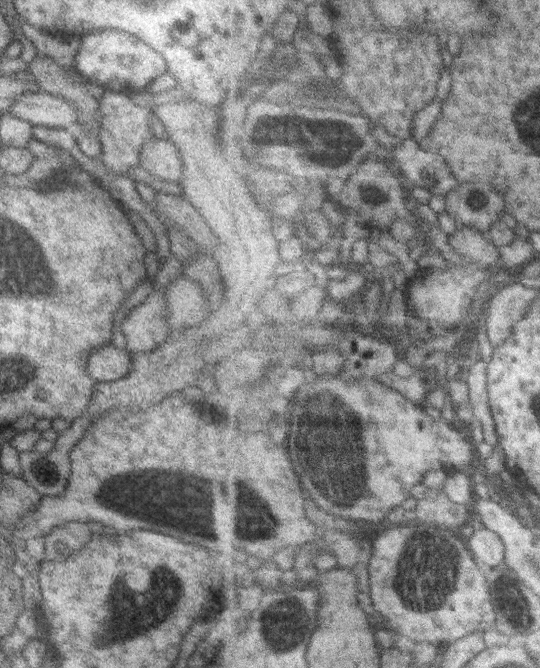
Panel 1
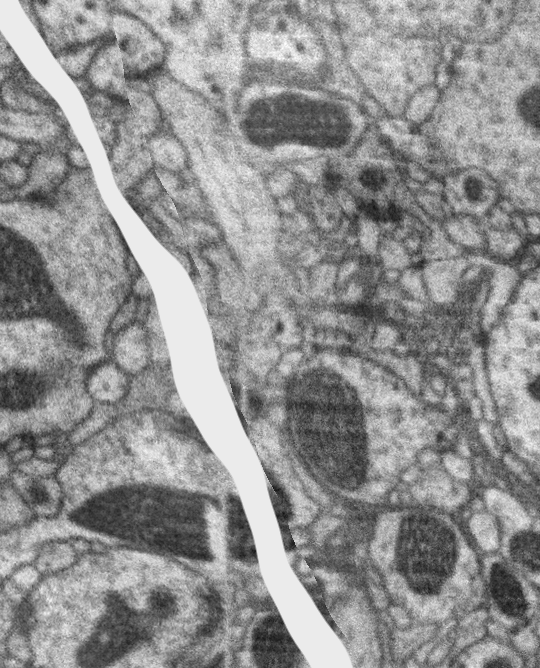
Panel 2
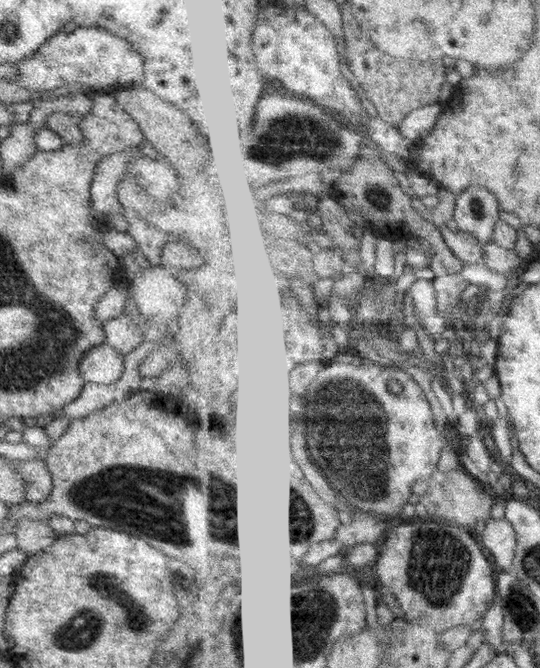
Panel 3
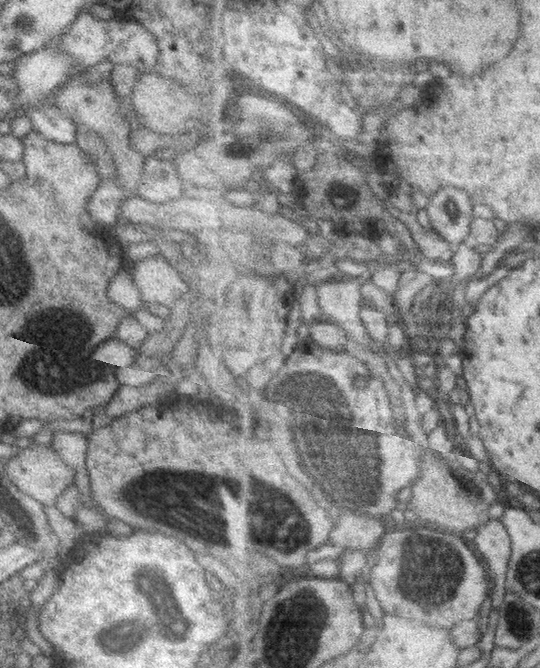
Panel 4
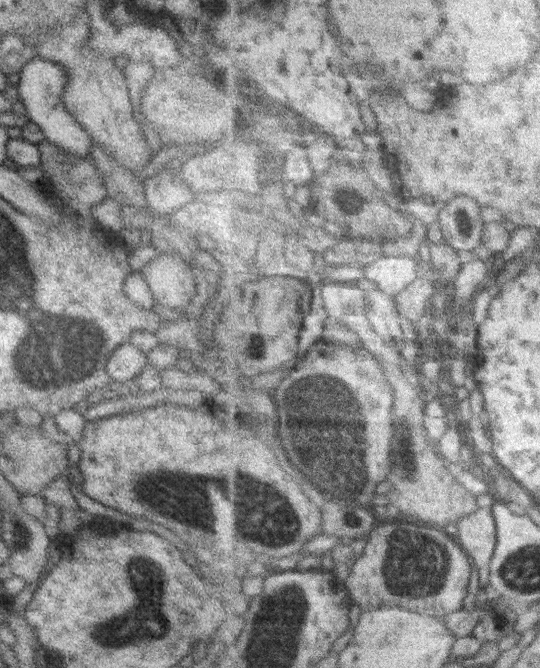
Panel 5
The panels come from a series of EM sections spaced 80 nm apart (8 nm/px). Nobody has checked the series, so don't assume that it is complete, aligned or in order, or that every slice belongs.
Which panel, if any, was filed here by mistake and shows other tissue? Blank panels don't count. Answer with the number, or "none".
none

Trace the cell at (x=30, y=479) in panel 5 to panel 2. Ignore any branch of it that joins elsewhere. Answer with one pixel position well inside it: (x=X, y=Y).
(x=6, y=510)

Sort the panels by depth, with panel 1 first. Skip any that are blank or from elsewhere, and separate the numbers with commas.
1, 2, 3, 4, 5

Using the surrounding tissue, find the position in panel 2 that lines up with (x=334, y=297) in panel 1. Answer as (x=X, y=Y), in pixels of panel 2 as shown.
(x=341, y=278)

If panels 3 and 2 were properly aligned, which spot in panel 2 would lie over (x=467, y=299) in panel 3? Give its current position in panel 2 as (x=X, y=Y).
(x=455, y=284)

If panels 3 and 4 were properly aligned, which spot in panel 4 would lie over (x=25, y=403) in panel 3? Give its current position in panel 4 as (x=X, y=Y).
(x=57, y=406)

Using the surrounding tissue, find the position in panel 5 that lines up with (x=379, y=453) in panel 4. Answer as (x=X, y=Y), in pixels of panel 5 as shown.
(x=365, y=448)

